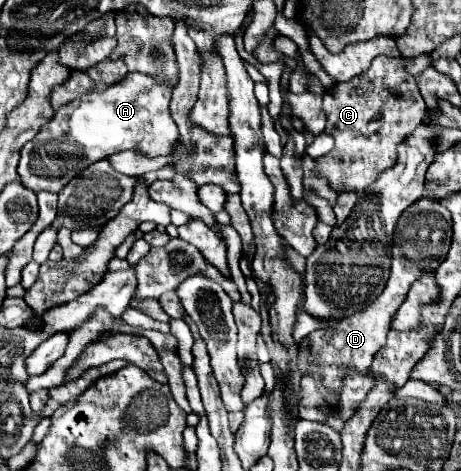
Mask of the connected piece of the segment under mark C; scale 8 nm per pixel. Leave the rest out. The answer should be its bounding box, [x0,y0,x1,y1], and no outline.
[313,55,427,193]

